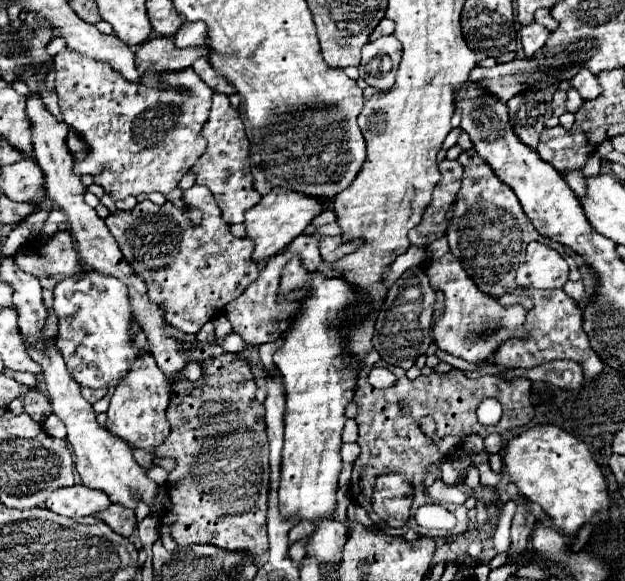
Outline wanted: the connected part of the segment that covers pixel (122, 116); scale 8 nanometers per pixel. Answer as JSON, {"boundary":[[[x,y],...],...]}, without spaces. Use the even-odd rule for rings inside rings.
{"boundary":[[[68,47],[54,57],[54,73],[64,123],[78,131],[90,151],[86,159],[74,163],[74,173],[94,175],[94,183],[100,185],[104,193],[108,193],[114,201],[126,199],[130,195],[140,197],[150,193],[162,193],[178,209],[188,213],[192,225],[198,225],[202,221],[202,211],[184,203],[178,183],[206,151],[206,139],[200,135],[200,131],[208,121],[212,89],[192,69],[184,69],[178,73],[146,73],[142,77],[142,83],[130,83],[122,79],[122,75],[118,75],[108,63],[82,57]],[[160,83],[166,83],[170,87],[162,89]]]}

